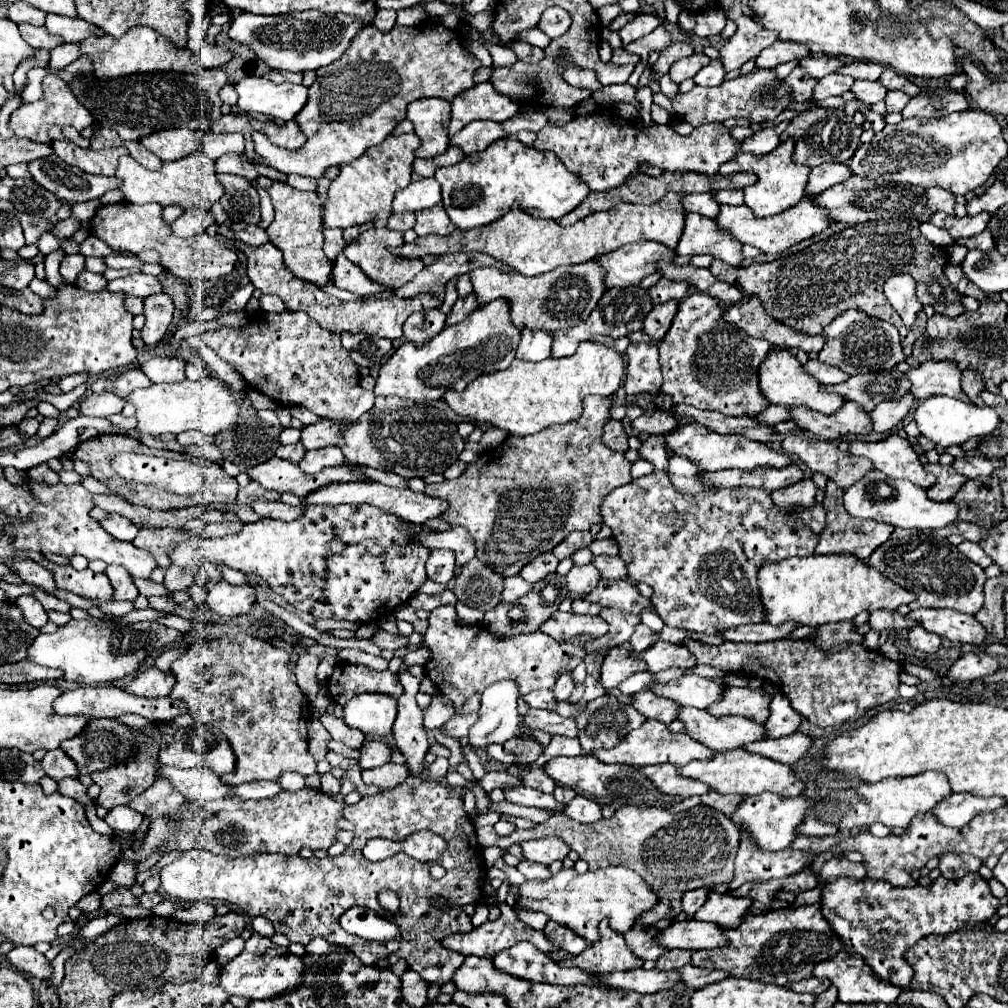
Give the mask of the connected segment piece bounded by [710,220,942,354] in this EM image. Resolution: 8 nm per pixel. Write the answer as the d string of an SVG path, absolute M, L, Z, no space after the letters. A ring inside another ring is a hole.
M900 220L900 222L866 222L866 224L856 224L852 228L846 228L822 242L816 242L812 246L808 246L804 252L796 252L796 254L788 254L786 258L780 256L774 262L764 262L764 264L752 264L748 268L732 268L722 260L714 260L714 264L710 266L710 272L716 278L722 278L730 284L738 286L746 292L746 294L754 294L762 300L766 312L770 316L774 316L778 322L804 332L804 334L820 334L824 330L824 326L828 326L836 316L840 316L842 312L854 308L860 310L868 316L886 320L890 324L894 324L900 330L902 336L902 346L906 350L906 354L910 354L912 350L912 342L916 340L916 330L922 330L922 322L906 328L902 324L902 318L896 314L896 310L888 304L888 298L884 294L884 282L894 276L894 272L906 272L910 274L920 286L922 282L932 278L932 272L938 270L936 266L932 266L930 262L934 260L934 254L942 254L942 248L930 244L922 234L920 234L920 220Z

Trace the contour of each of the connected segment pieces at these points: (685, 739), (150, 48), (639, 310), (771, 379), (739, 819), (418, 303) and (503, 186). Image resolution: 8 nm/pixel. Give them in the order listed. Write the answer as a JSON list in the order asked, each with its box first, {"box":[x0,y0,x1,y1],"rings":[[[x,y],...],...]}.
[{"box":[594,720,714,768],"rings":[[[648,720],[646,726],[642,726],[642,730],[632,730],[626,736],[626,742],[620,742],[614,750],[598,750],[598,754],[594,754],[594,756],[606,764],[618,762],[618,764],[640,768],[640,766],[664,764],[664,762],[672,762],[674,766],[686,766],[686,762],[692,762],[692,760],[710,760],[710,758],[714,758],[714,752],[710,748],[702,746],[700,742],[696,742],[694,738],[690,738],[688,734],[670,732],[666,724]]]},{"box":[82,26,234,78],"rings":[[[146,26],[128,30],[122,38],[112,38],[112,36],[88,38],[88,40],[82,42],[82,54],[92,58],[96,78],[116,78],[116,76],[126,76],[126,74],[136,74],[136,72],[158,72],[158,70],[197,74],[202,68],[224,66],[234,56],[230,50],[220,48],[216,44],[206,43],[202,46],[202,50],[198,50],[198,52],[192,52],[188,48],[178,48],[168,38],[160,36],[158,32],[154,32]]]},{"box":[552,286,652,358],"rings":[[[628,286],[628,288],[610,288],[606,290],[606,294],[600,298],[596,310],[588,316],[588,320],[580,322],[574,328],[568,330],[558,330],[554,332],[554,346],[552,346],[552,356],[560,358],[560,356],[572,356],[578,348],[580,342],[590,340],[596,334],[604,334],[610,338],[622,338],[628,336],[630,332],[642,330],[642,322],[646,318],[646,314],[652,310],[652,298],[648,294],[648,290],[640,288],[640,286]]]},{"box":[760,350,846,414],"rings":[[[772,350],[766,358],[766,362],[762,362],[762,370],[760,370],[760,386],[762,392],[766,394],[766,398],[770,400],[770,404],[782,404],[782,406],[808,406],[810,410],[822,412],[822,414],[834,414],[842,408],[842,404],[846,402],[840,394],[836,392],[826,392],[824,386],[810,376],[802,364],[796,360],[796,356],[788,350]]]},{"box":[732,792,814,850],"rings":[[[764,792],[758,796],[748,796],[746,802],[742,802],[742,806],[734,812],[732,820],[738,828],[748,830],[762,850],[784,850],[794,842],[796,828],[802,824],[804,814],[810,810],[810,806],[814,806],[814,800],[808,796],[788,798]]]},{"box":[238,242,444,340],"rings":[[[238,242],[238,250],[242,250],[248,258],[248,278],[258,290],[262,290],[264,294],[280,296],[280,300],[286,304],[288,310],[294,310],[294,312],[302,310],[310,318],[314,318],[324,330],[330,330],[330,332],[336,332],[336,334],[364,332],[364,334],[370,334],[370,336],[382,336],[382,338],[394,340],[394,338],[402,336],[402,322],[406,322],[410,314],[438,308],[444,302],[436,294],[418,294],[414,298],[390,296],[390,298],[368,298],[368,300],[342,302],[342,300],[332,298],[326,292],[322,292],[316,284],[310,284],[306,280],[296,278],[286,268],[286,264],[282,260],[282,252],[272,242],[264,244],[264,246],[248,246],[248,244]]]},{"box":[434,138,590,230],"rings":[[[516,138],[496,140],[484,152],[472,152],[456,166],[438,168],[434,178],[442,186],[444,210],[462,230],[502,218],[514,202],[520,202],[520,208],[536,218],[558,220],[572,212],[590,192],[586,182],[572,174],[556,154],[540,152]]]}]

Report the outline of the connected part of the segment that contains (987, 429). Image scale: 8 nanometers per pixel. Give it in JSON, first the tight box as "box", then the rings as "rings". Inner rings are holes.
{"box":[914,396,1000,448],"rings":[[[932,396],[928,400],[920,400],[918,408],[914,410],[914,420],[916,420],[920,432],[942,448],[962,446],[970,438],[990,436],[1000,426],[1000,418],[994,408],[976,406],[976,404],[954,400],[948,396]]]}

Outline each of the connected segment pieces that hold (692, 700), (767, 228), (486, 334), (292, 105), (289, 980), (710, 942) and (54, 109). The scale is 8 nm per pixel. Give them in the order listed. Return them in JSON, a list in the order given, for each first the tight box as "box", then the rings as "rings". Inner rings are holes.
[{"box":[654,674,724,708],"rings":[[[686,674],[676,680],[670,680],[668,684],[656,684],[654,692],[678,702],[680,706],[708,708],[722,700],[724,684],[694,674]]]},{"box":[716,194,832,256],"rings":[[[812,194],[802,196],[802,200],[796,206],[792,206],[790,210],[786,210],[782,214],[774,214],[770,218],[756,218],[746,204],[742,204],[742,206],[722,206],[716,222],[718,222],[720,228],[732,232],[732,236],[736,240],[740,240],[742,244],[752,244],[752,246],[760,248],[764,254],[772,254],[772,256],[782,254],[784,250],[792,248],[794,244],[824,232],[832,224],[832,220],[828,216],[828,210],[814,204]]]},{"box":[374,298,522,402],"rings":[[[498,298],[474,310],[462,322],[442,328],[442,332],[422,348],[416,348],[412,342],[402,344],[380,368],[374,394],[428,402],[442,398],[448,390],[462,392],[474,378],[508,368],[512,358],[516,358],[520,336],[522,330],[510,320],[510,304],[504,298]]]},{"box":[236,78,308,120],"rings":[[[244,78],[236,84],[240,112],[258,112],[278,120],[294,120],[308,100],[308,88],[302,84],[274,84],[266,78]]]},{"box":[220,934,304,1000],"rings":[[[252,934],[242,954],[224,966],[220,974],[220,986],[228,994],[246,996],[250,1000],[268,1000],[268,998],[278,998],[288,990],[298,988],[302,984],[302,974],[304,974],[302,958],[294,956],[288,948],[276,946],[270,938]]]},{"box":[658,922,728,950],"rings":[[[674,922],[670,928],[662,930],[658,934],[658,942],[662,942],[666,948],[682,948],[690,950],[686,946],[728,946],[728,938],[724,934],[724,928],[720,928],[714,922]]]},{"box":[8,74,94,142],"rings":[[[47,74],[42,81],[43,98],[38,102],[30,102],[30,104],[22,104],[18,110],[12,112],[8,128],[22,138],[30,138],[34,142],[56,142],[56,140],[64,140],[62,128],[64,126],[74,126],[78,132],[84,130],[86,126],[94,124],[92,114],[82,108],[78,104],[78,100],[74,98],[74,94],[70,94],[70,88],[65,81],[54,74]]]}]

